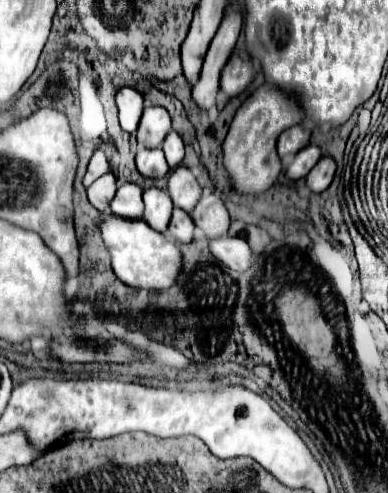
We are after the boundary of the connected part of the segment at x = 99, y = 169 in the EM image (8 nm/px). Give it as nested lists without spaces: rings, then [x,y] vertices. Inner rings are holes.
[[[96,150],[94,156],[92,156],[92,160],[90,160],[90,164],[88,164],[88,172],[86,172],[86,176],[84,176],[84,186],[88,188],[96,178],[100,178],[100,176],[104,176],[104,174],[108,174],[108,172],[110,172],[110,162],[108,162],[108,158],[106,158],[100,150]]]

